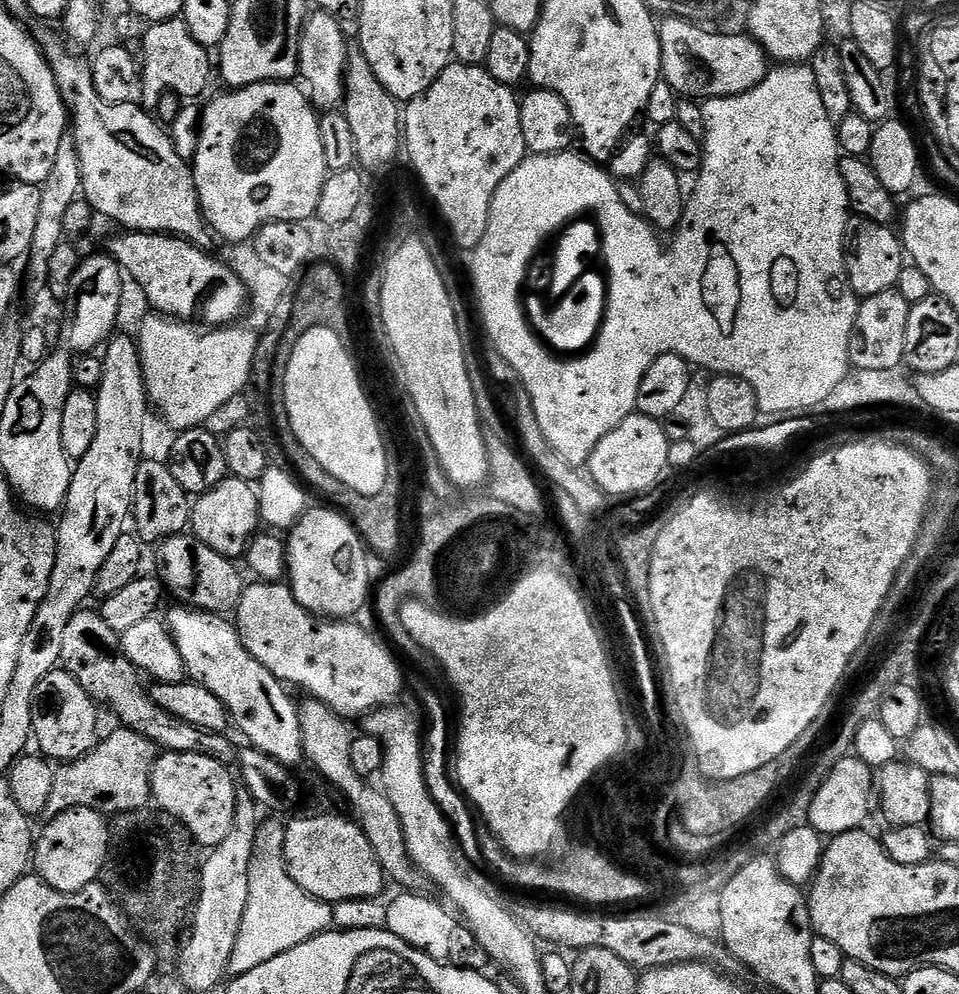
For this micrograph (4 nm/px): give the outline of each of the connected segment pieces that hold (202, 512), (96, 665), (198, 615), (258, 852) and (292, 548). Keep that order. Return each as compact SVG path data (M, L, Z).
M229 478L214 486L214 490L195 497L191 505L191 535L206 542L210 550L218 550L227 560L239 561L262 524L256 493L257 489L249 481Z
M88 611L76 612L66 625L66 643L62 646L60 659L64 671L69 672L91 694L97 705L104 707L105 704L120 719L117 721L123 727L150 738L157 749L164 752L202 754L223 764L235 765L236 752L227 740L229 737L219 732L198 730L198 726L190 726L190 722L182 722L162 710L162 706L158 706L158 702L153 700L151 691L147 687L144 689L142 673L120 649L121 633L110 630L106 618L102 618L99 611Z
M175 606L166 615L166 623L178 650L182 654L185 673L195 683L206 686L228 708L228 714L233 725L240 727L240 732L245 736L247 743L260 752L270 754L278 762L286 766L296 766L292 764L301 763L304 760L304 747L302 746L302 726L300 725L300 709L297 701L288 697L289 689L284 681L274 678L262 662L258 662L246 650L242 642L240 633L236 630L236 625L231 619L214 612L200 612L197 608L187 606Z
M265 819L260 825L258 834L254 838L254 854L250 858L250 894L246 898L246 914L242 914L242 926L238 930L238 942L234 942L234 954L230 954L229 973L233 977L246 974L254 970L254 966L262 966L262 962L270 962L270 958L278 958L278 954L286 954L294 950L294 946L302 946L310 938L319 936L322 931L320 925L320 908L322 902L314 898L294 878L290 878L286 858L284 857L285 825L276 820Z
M331 507L314 508L305 511L287 533L286 580L294 598L307 612L317 618L344 622L355 617L352 615L367 600L369 603L373 587L372 572L368 569L370 552L347 516Z

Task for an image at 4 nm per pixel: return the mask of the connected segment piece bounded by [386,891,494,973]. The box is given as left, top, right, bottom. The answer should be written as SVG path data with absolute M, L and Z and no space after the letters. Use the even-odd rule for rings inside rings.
M401 891L396 895L400 896L388 900L386 904L386 927L398 938L402 938L402 942L422 950L422 954L434 958L434 962L442 966L483 973L489 971L488 967L493 967L494 961L490 954L486 954L482 942L478 942L468 925L451 907L445 906L439 899L431 900L431 895L423 892Z

